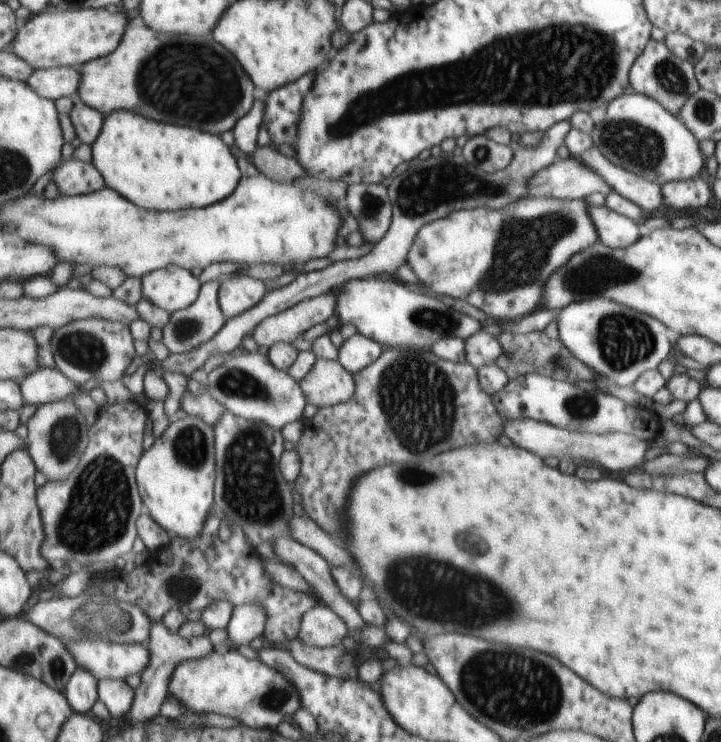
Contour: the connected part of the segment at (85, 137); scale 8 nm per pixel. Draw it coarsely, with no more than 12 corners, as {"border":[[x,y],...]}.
{"border":[[75,97],[71,112],[80,142],[92,145],[103,130],[100,110]]}

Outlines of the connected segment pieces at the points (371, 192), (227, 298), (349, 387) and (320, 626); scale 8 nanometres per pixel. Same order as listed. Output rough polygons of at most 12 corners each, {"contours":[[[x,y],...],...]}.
{"contours":[[[387,183],[345,190],[363,244],[375,246],[392,215]],[[249,276],[219,280],[218,305],[226,319],[255,306],[266,293]],[[315,358],[297,386],[307,404],[327,408],[353,396],[337,361]],[[320,602],[302,615],[303,644],[341,646],[348,630]]]}

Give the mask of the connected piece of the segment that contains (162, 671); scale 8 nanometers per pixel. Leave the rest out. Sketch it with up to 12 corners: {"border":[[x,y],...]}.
{"border":[[153,623],[152,663],[135,688],[131,718],[161,716],[175,668],[208,656],[206,635],[186,639]]}

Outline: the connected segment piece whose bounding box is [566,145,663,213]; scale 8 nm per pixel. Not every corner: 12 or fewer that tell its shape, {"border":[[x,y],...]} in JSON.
{"border":[[594,145],[573,156],[611,192],[648,213],[661,210],[660,185],[614,165]]}

